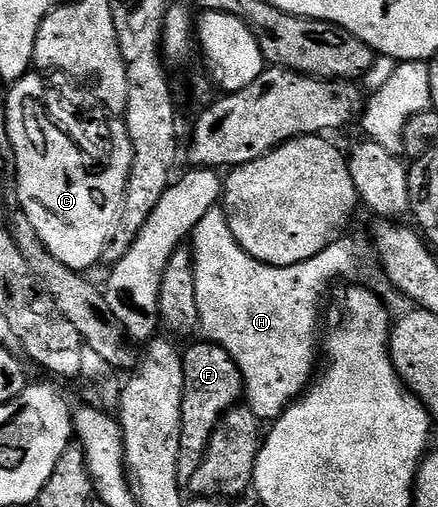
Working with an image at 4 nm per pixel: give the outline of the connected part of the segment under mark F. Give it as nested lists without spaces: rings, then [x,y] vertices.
[[[197,341],[190,348],[185,348],[182,364],[184,365],[184,397],[182,398],[182,428],[180,429],[180,453],[178,454],[178,481],[188,485],[192,481],[192,473],[200,465],[200,461],[206,452],[206,446],[210,443],[212,433],[216,425],[229,413],[231,409],[239,406],[244,399],[244,388],[242,385],[242,374],[232,361],[232,357],[220,345]]]

